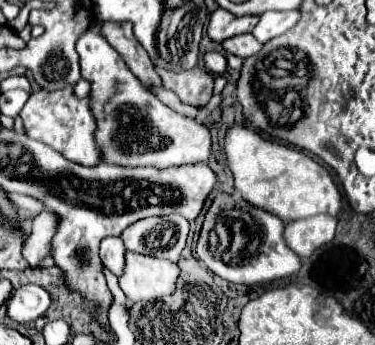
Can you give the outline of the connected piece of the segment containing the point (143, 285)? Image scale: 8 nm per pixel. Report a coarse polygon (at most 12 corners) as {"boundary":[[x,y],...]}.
{"boundary":[[126,252],[120,288],[132,302],[176,290],[176,262]]}

